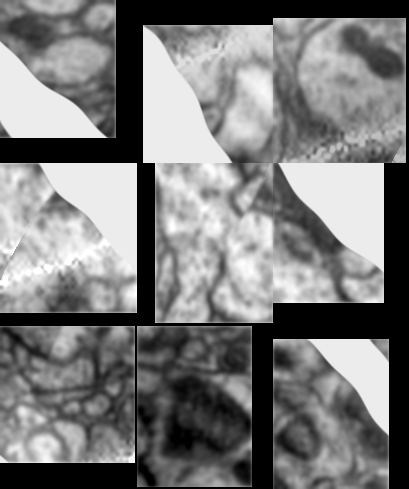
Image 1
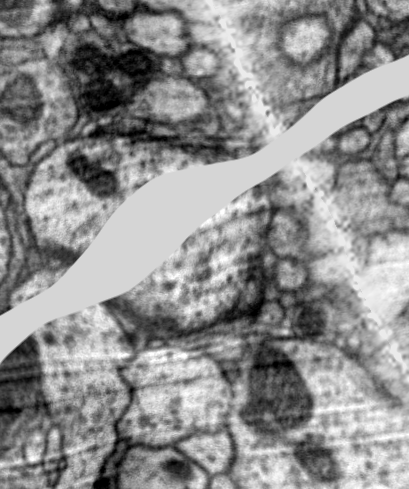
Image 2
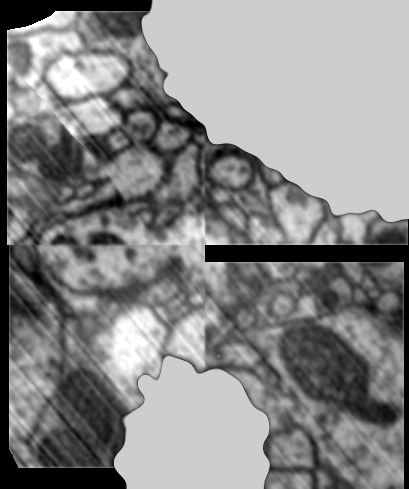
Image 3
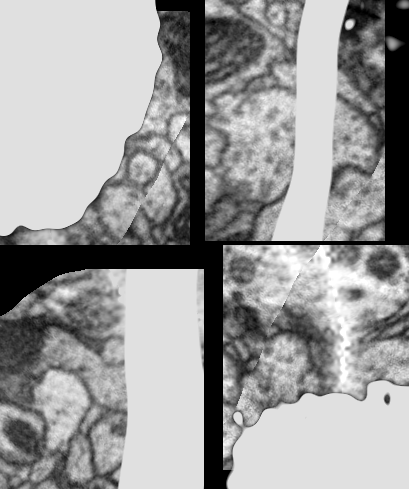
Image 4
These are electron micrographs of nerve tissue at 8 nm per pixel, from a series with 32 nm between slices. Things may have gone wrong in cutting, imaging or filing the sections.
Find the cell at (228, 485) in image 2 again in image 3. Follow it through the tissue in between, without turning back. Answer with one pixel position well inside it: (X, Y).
(323, 481)

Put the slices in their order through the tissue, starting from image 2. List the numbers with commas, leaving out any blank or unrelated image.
2, 1, 4, 3

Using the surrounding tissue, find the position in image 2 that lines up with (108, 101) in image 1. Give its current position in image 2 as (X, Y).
(195, 145)

